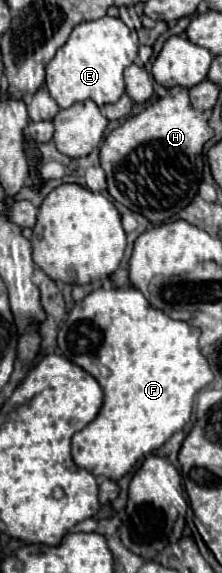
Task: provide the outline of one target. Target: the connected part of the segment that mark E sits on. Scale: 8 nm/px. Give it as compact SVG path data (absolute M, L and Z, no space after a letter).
M102 17L74 27L68 41L46 65L46 89L60 109L92 99L98 107L116 103L124 95L124 69L138 57L138 37L116 17Z

